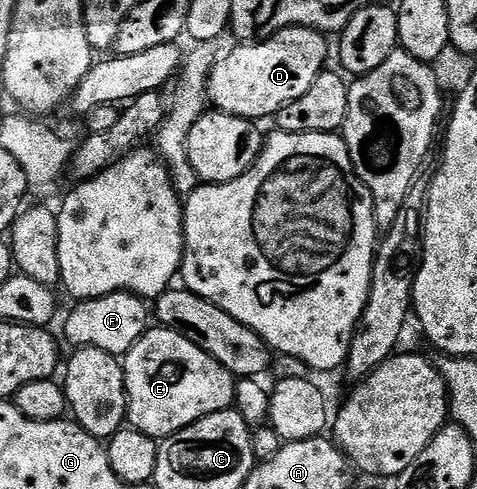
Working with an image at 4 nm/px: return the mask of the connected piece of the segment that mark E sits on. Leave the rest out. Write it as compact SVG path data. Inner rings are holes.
M149 328L122 364L128 392L127 424L147 437L169 437L214 411L233 408L237 378L190 339L169 329Z

